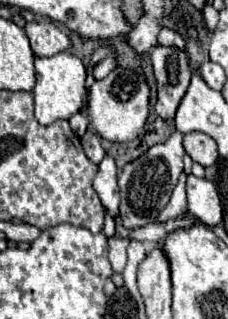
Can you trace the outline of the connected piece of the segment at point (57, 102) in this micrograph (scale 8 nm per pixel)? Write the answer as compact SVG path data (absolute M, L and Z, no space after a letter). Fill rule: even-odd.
M61 51L51 57L35 57L35 75L37 75L37 85L33 89L35 97L35 117L41 125L51 125L57 119L69 119L71 115L79 113L83 105L83 95L85 95L85 79L87 79L87 69L69 51Z

